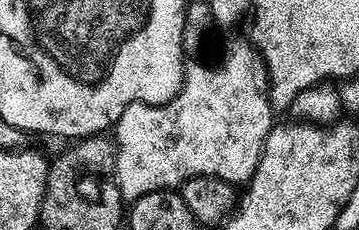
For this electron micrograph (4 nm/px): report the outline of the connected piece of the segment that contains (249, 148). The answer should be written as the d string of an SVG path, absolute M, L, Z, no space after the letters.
M233 38L226 44L225 59L214 66L197 62L201 60L186 61L181 91L174 94L169 102L133 102L125 109L123 116L117 118L115 185L126 203L132 204L139 196L147 196L147 192L179 188L195 176L215 174L224 182L248 183L259 164L269 131L275 125L275 106L269 101L267 93L265 59L252 42L241 38Z

